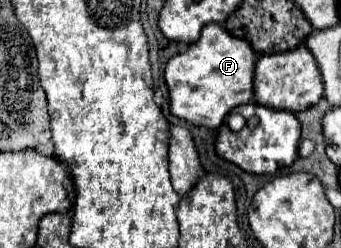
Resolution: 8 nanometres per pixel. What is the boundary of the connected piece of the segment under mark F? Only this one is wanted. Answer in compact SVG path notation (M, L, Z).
M207 24L201 38L191 44L187 52L181 52L167 62L165 80L169 88L171 114L195 126L219 130L235 106L253 100L255 62L257 54L247 46L247 42L243 42L243 38L227 34L219 24Z

